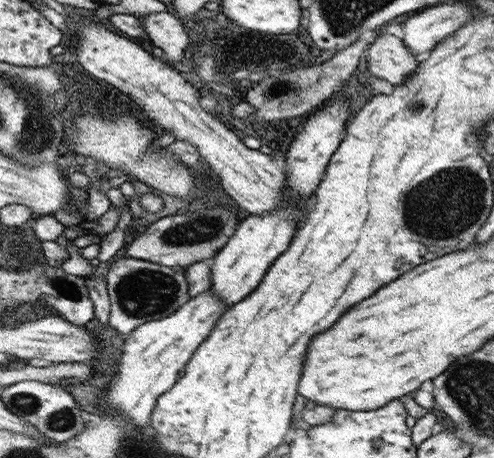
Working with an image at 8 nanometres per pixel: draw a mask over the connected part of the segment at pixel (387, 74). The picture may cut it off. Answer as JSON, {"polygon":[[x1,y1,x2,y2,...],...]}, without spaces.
{"polygon":[[380,32,369,44,364,59,371,75,386,80,393,87,404,83,418,62,411,55,396,34]]}

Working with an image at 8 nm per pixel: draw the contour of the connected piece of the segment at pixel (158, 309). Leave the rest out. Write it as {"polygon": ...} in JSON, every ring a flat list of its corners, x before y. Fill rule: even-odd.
{"polygon":[[114,257,103,269,103,278,110,302,107,323,121,335,131,332,140,324,173,314,190,299,183,271,176,271,146,260]]}

